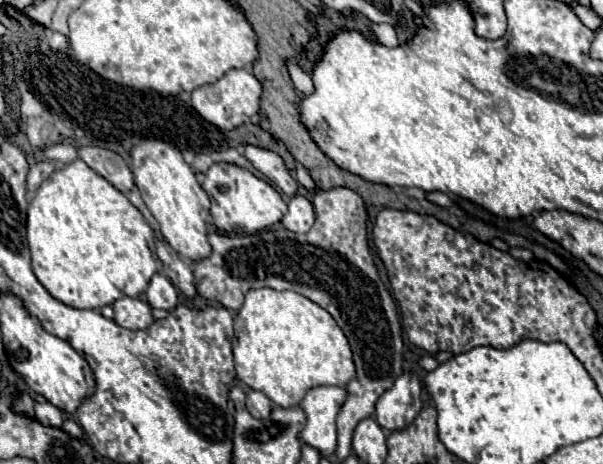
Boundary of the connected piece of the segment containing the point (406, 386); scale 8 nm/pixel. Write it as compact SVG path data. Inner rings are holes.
M405 372L399 376L391 390L377 402L377 424L389 432L405 430L421 412L421 382L415 374Z

